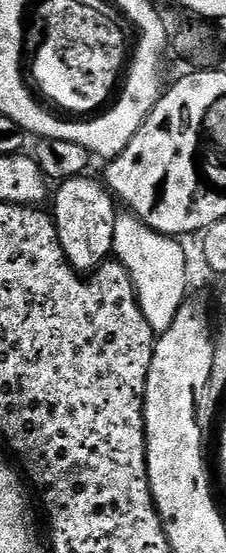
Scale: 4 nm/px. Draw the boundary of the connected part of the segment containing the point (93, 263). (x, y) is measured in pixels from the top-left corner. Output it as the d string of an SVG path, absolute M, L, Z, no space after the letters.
M89 174L63 179L57 184L58 192L53 192L54 211L52 218L58 230L58 240L68 257L68 261L79 273L95 271L99 265L111 258L113 233L119 212L116 200L101 182L90 179Z

